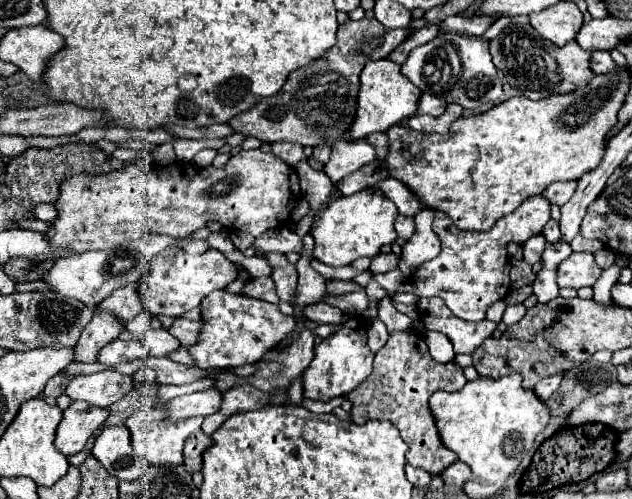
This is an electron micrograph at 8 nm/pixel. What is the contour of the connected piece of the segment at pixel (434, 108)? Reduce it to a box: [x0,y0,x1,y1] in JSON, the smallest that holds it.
[417,94,445,116]

